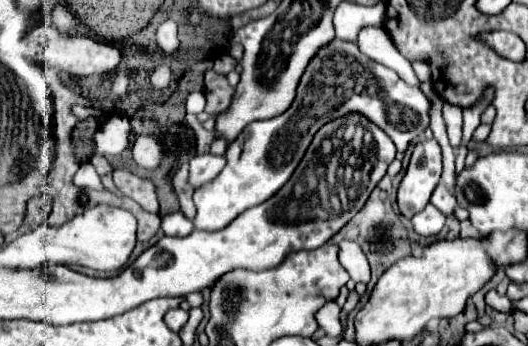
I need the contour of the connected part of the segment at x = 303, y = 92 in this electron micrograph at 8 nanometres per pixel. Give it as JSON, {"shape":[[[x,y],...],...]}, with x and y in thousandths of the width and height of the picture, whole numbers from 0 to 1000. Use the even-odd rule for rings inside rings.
{"shape":[[[634,107],[631,124],[608,136],[581,188],[547,321],[506,350],[472,355],[434,416],[422,494],[367,555],[369,662],[422,662],[464,604],[517,569],[555,506],[593,390],[627,344],[676,321],[722,367],[744,402],[756,442],[767,442],[771,419],[813,367],[813,315],[816,292],[794,251],[771,246],[748,205],[703,176],[676,124]]]}

